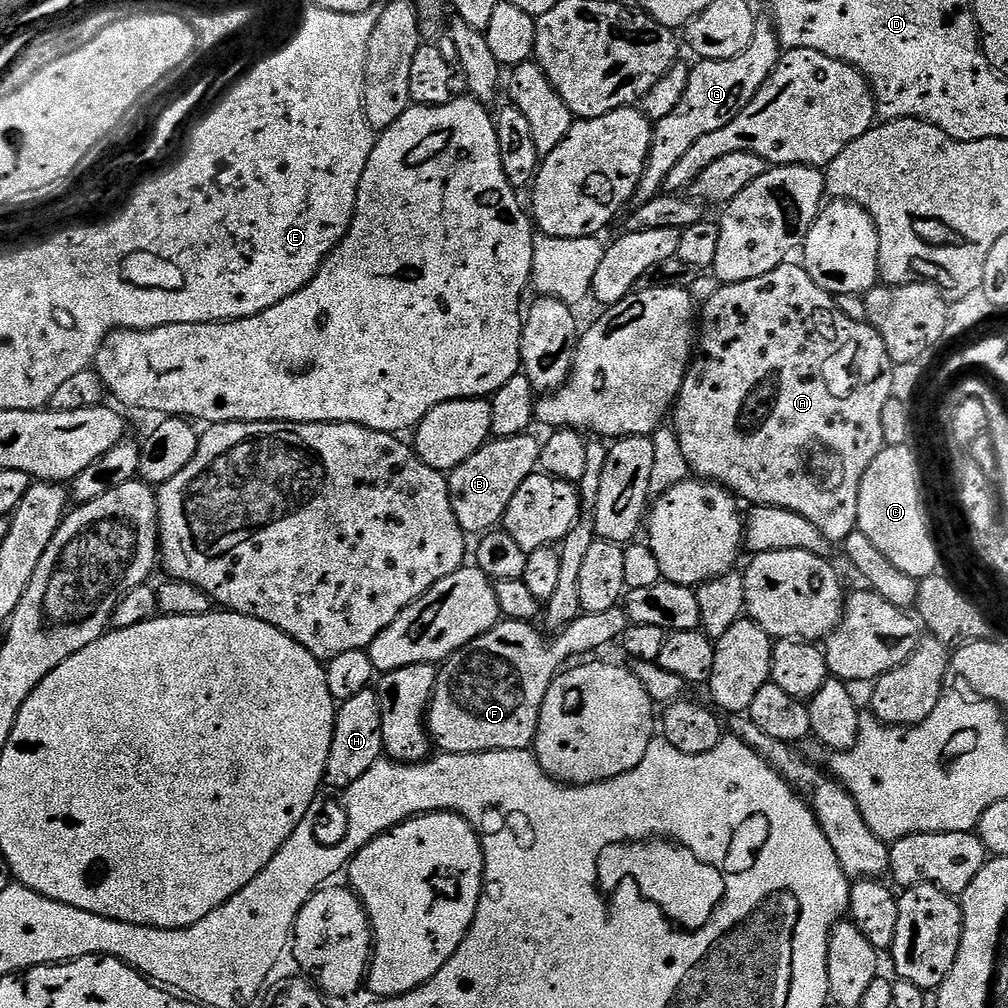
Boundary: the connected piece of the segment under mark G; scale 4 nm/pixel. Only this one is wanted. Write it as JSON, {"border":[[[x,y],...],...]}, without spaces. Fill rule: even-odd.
{"border":[[[757,23],[756,33],[750,46],[742,54],[729,60],[700,60],[691,65],[686,82],[686,94],[682,94],[682,102],[674,106],[674,114],[666,114],[666,118],[655,121],[652,130],[652,145],[648,151],[648,162],[631,203],[639,206],[650,202],[661,195],[666,174],[682,159],[682,154],[703,138],[706,134],[714,134],[714,130],[722,130],[726,122],[730,122],[758,94],[762,82],[776,68],[782,55],[780,38],[776,35],[771,23]]]}

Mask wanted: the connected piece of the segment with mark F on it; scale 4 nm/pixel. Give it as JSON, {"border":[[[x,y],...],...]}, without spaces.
{"border":[[[620,606],[602,610],[602,614],[580,614],[577,617],[577,620],[570,621],[557,636],[552,636],[549,640],[544,640],[543,634],[535,628],[535,623],[504,618],[489,632],[443,661],[436,673],[436,689],[432,692],[432,703],[428,706],[426,717],[431,743],[435,747],[437,744],[440,747],[437,749],[444,754],[506,750],[523,752],[531,749],[536,739],[542,702],[561,669],[577,658],[587,657],[584,656],[587,652],[596,652],[607,644],[615,645],[630,623]]]}

